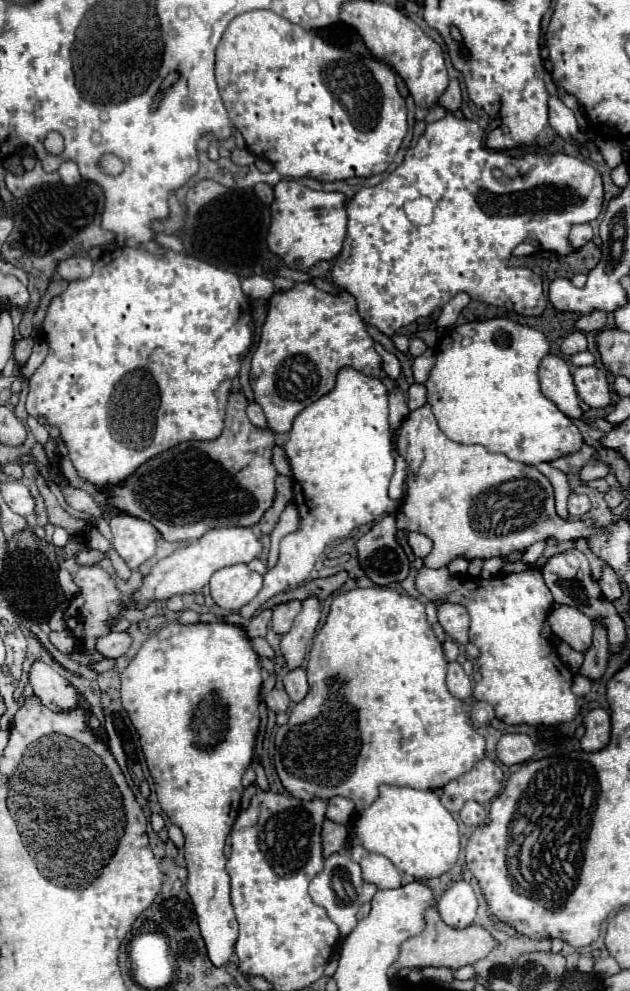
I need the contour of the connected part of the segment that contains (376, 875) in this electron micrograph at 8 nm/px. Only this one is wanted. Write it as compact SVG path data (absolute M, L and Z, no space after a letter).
M352 845L350 859L362 867L362 877L368 883L374 883L378 889L394 889L400 885L400 871L378 853L366 851L362 845Z

